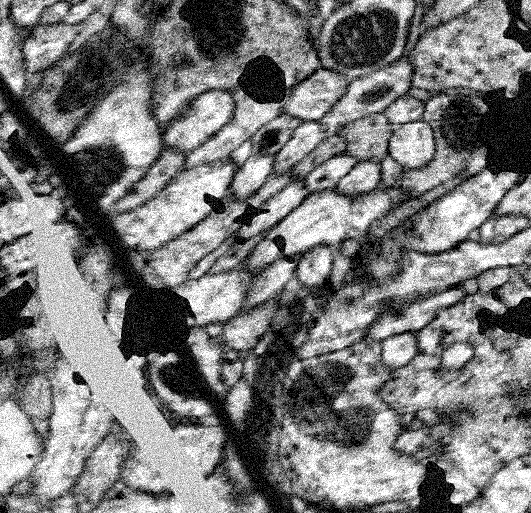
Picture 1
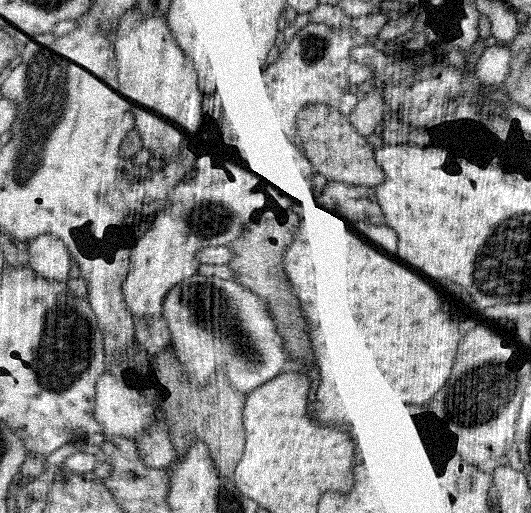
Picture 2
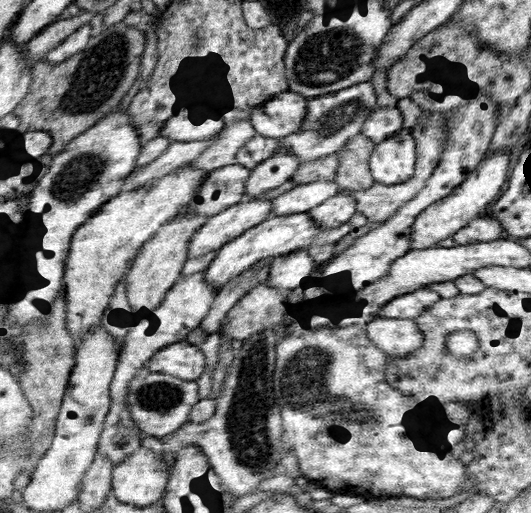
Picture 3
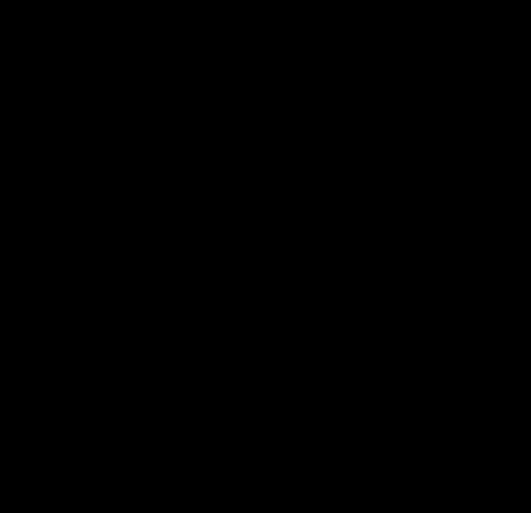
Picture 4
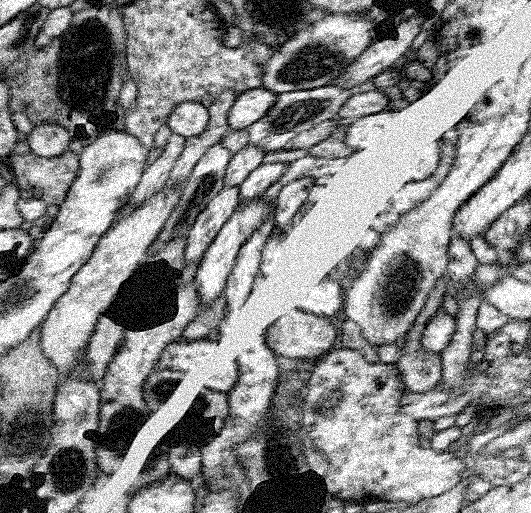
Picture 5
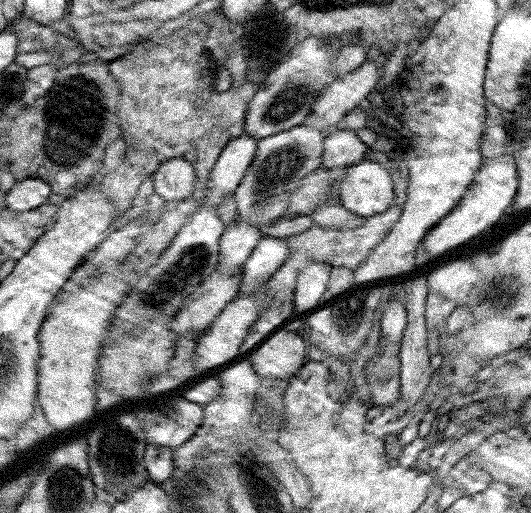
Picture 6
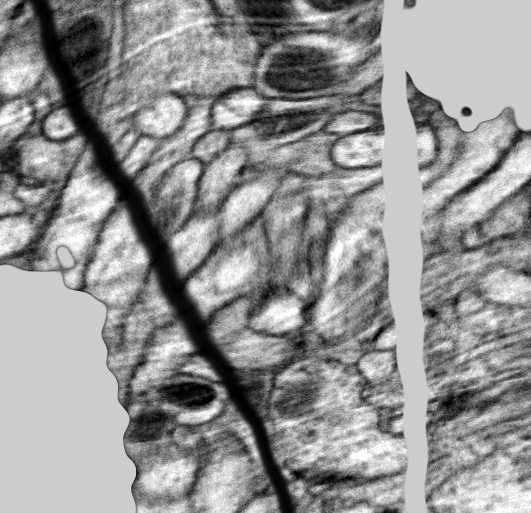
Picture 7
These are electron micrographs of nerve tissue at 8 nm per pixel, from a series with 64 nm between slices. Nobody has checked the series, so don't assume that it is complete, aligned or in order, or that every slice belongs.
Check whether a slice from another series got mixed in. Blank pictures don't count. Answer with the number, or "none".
2

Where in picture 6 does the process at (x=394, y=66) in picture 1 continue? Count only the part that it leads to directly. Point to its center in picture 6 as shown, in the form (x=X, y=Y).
(x=282, y=161)

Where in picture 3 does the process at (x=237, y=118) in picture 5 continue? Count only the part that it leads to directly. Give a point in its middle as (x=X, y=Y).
(x=285, y=115)

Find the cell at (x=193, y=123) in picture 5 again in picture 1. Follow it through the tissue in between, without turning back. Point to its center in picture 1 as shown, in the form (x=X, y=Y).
(x=208, y=116)

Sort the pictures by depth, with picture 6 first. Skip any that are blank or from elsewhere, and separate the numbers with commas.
6, 5, 7, 3, 1

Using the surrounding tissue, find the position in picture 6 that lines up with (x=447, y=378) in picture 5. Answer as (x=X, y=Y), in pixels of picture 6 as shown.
(x=406, y=382)

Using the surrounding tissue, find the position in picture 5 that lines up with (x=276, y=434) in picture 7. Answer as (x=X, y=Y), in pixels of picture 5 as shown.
(x=309, y=446)

